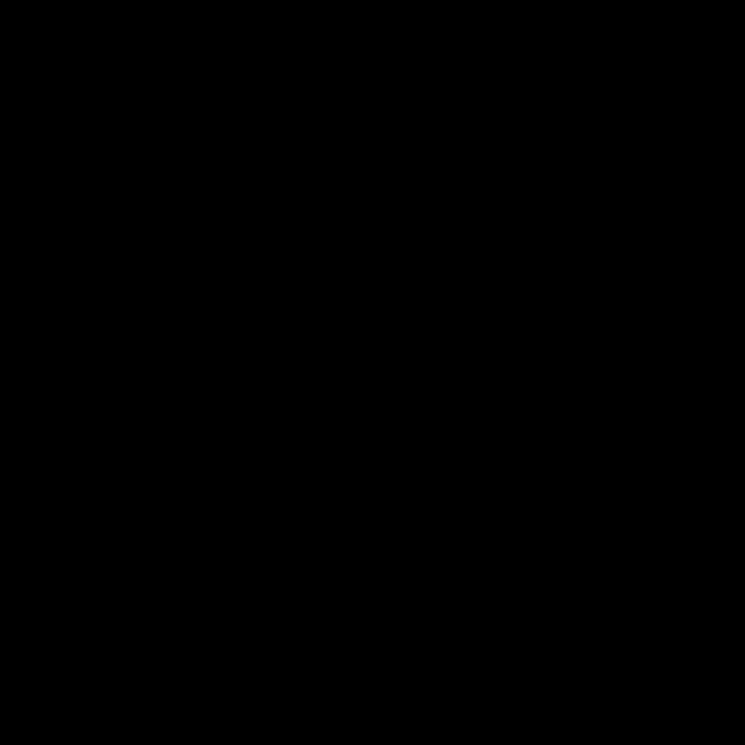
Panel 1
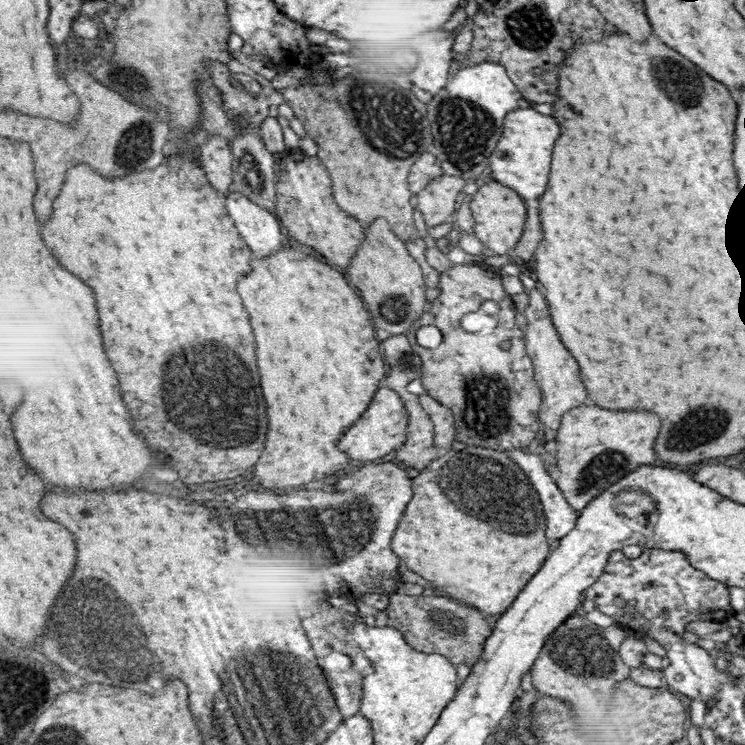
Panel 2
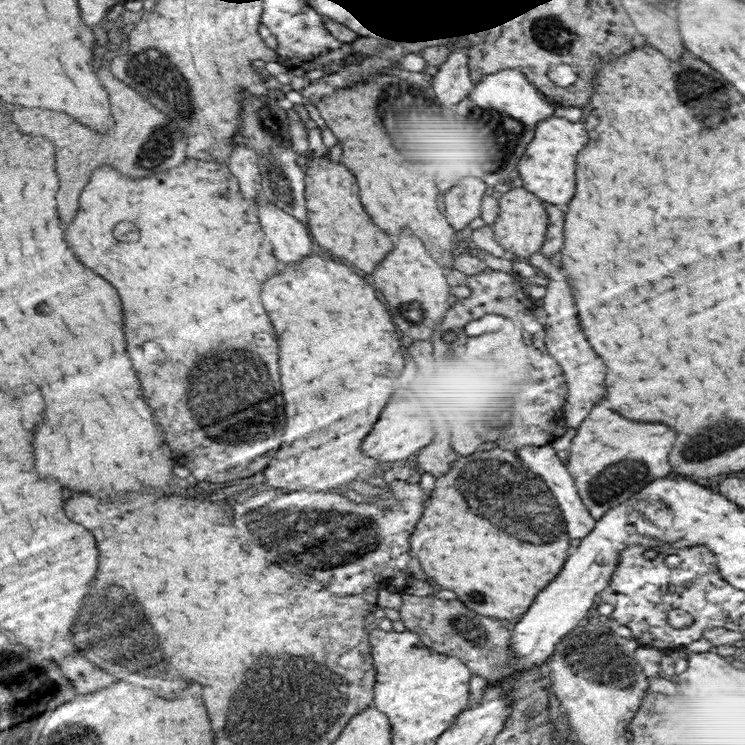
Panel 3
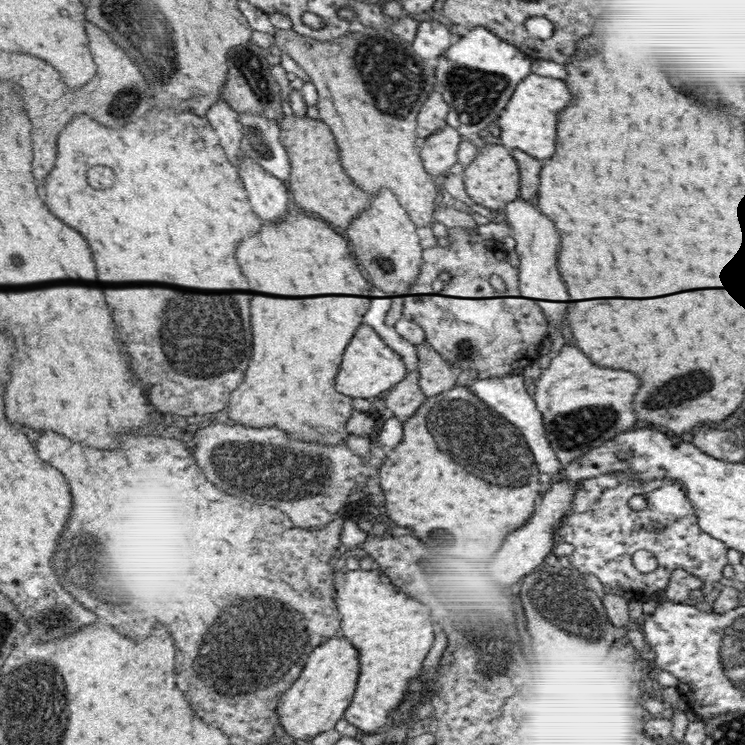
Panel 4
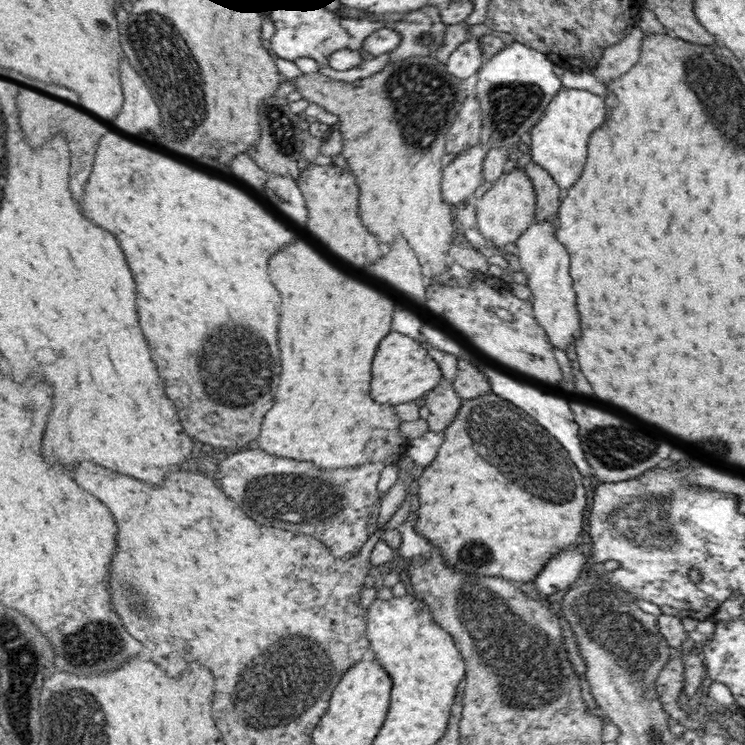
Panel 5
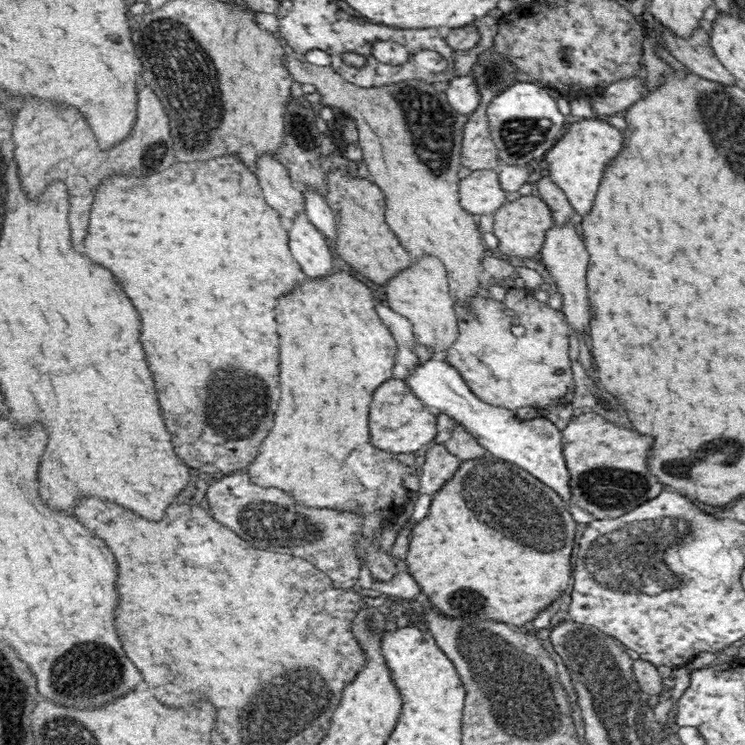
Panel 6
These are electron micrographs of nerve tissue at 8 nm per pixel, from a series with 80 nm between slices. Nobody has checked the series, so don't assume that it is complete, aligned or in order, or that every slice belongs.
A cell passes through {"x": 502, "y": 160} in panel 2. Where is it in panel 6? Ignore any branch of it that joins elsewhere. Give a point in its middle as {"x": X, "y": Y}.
{"x": 577, "y": 162}

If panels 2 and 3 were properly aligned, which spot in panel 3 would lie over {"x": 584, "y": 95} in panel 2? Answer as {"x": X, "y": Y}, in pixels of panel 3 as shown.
{"x": 609, "y": 98}

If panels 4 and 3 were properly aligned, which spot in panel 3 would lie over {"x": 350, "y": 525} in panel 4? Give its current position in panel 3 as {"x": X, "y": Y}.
{"x": 384, "y": 590}

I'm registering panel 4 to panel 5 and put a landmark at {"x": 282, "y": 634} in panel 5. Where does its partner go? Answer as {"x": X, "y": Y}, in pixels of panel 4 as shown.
{"x": 251, "y": 603}

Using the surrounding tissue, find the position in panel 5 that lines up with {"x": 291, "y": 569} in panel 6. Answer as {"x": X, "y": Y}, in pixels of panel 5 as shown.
{"x": 294, "y": 545}

